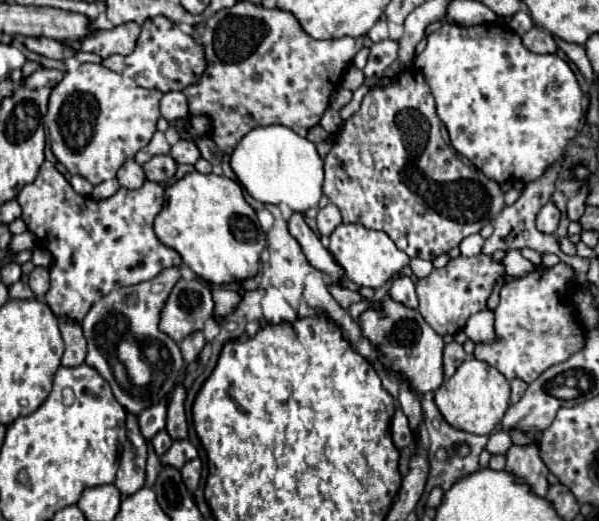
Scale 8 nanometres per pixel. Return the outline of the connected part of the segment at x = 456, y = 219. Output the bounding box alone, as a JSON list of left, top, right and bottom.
[322,68,504,260]

